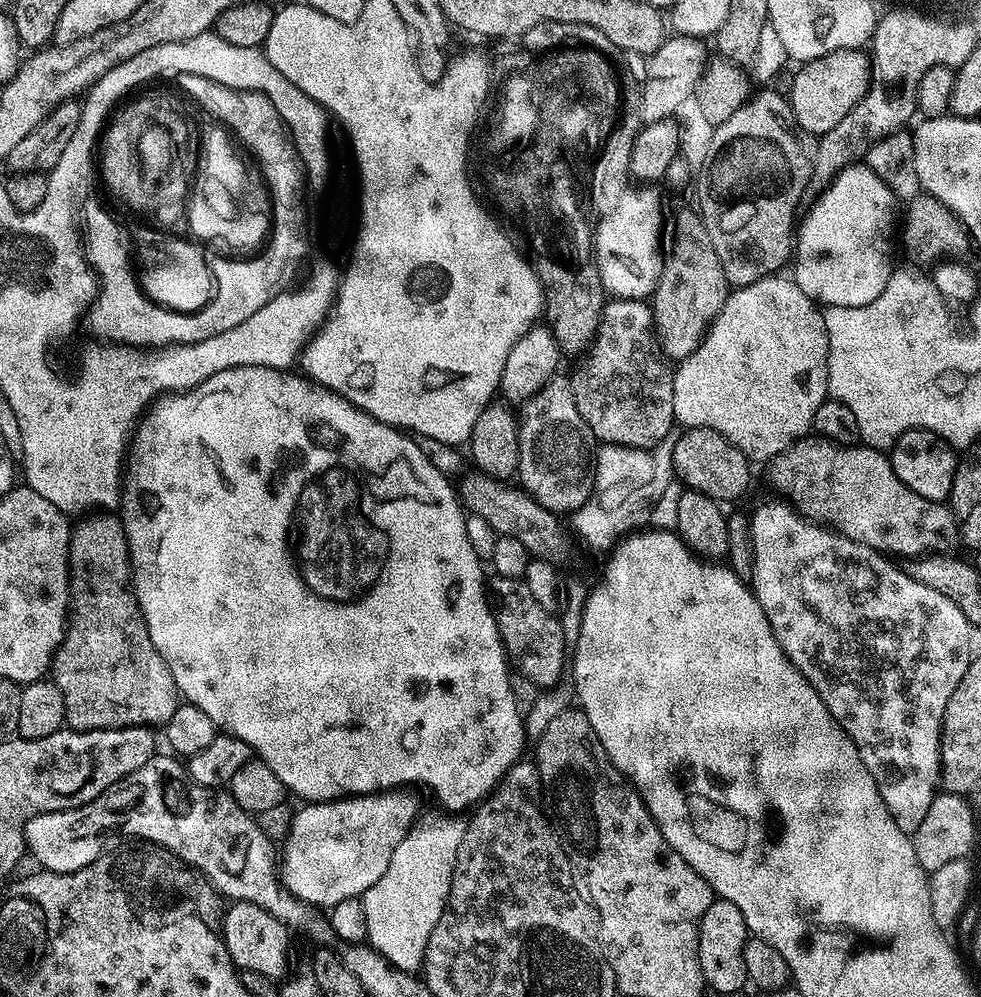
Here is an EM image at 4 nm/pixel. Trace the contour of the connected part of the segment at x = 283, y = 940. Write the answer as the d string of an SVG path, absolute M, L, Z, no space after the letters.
M245 900L227 905L222 939L237 969L254 974L266 974L271 980L283 981L289 975L288 935L290 935L288 925L274 918L274 914L270 914L262 906Z

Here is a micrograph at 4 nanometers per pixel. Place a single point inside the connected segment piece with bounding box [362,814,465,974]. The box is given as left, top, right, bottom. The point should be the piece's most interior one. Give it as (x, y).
(401, 909)

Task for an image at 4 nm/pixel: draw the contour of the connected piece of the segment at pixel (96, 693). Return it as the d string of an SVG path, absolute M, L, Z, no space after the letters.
M108 510L95 514L85 515L85 520L72 530L68 547L68 619L64 640L52 658L50 676L62 690L69 729L89 732L95 728L163 726L178 703L176 683L150 638L136 600L121 517L111 516L114 514Z

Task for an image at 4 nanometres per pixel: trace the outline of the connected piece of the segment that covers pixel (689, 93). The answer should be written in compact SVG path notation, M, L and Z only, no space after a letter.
M677 33L669 35L654 53L647 55L643 65L647 80L641 108L645 123L675 115L684 103L691 101L710 56L706 44L707 41L701 37Z

